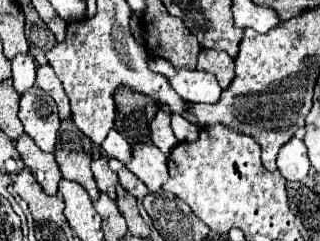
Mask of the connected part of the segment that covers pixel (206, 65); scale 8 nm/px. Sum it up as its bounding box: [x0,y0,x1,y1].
[197,48,235,88]

